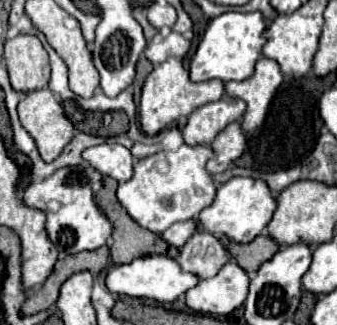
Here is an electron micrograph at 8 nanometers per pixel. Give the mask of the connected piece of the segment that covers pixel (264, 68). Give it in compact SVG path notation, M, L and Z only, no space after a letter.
M261 57L257 61L253 77L249 77L245 81L225 83L225 93L229 97L237 97L247 103L247 111L241 121L241 127L245 133L257 129L265 121L269 103L271 103L279 85L281 85L279 65L265 57Z

